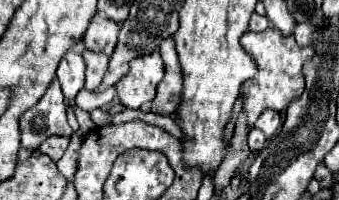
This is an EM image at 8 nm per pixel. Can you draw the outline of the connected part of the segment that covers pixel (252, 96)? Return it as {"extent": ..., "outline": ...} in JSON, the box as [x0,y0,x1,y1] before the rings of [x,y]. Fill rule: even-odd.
{"extent":[240,27,314,125],"outline":[[[268,27],[262,33],[244,33],[240,37],[240,45],[246,49],[246,53],[254,59],[258,73],[246,81],[240,89],[242,95],[242,111],[248,117],[248,125],[254,125],[256,119],[260,117],[260,113],[264,109],[276,109],[276,111],[284,111],[286,105],[292,101],[292,97],[300,97],[302,89],[304,89],[304,77],[302,77],[302,65],[306,59],[310,59],[310,53],[314,53],[308,47],[300,47],[294,41],[294,35],[284,37],[282,33],[278,33],[278,29]]]}

